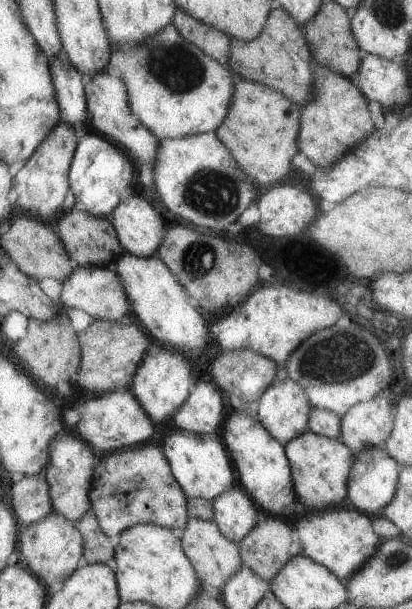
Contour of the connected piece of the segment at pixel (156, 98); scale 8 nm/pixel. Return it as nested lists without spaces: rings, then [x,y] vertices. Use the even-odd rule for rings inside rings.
[[[172,23],[168,27],[164,27],[158,35],[148,37],[144,43],[140,43],[138,47],[132,47],[128,51],[110,43],[108,69],[124,81],[132,113],[159,140],[216,131],[222,125],[222,121],[226,119],[228,109],[234,99],[234,83],[232,83],[229,66],[220,65],[198,49],[194,43],[188,43]]]

